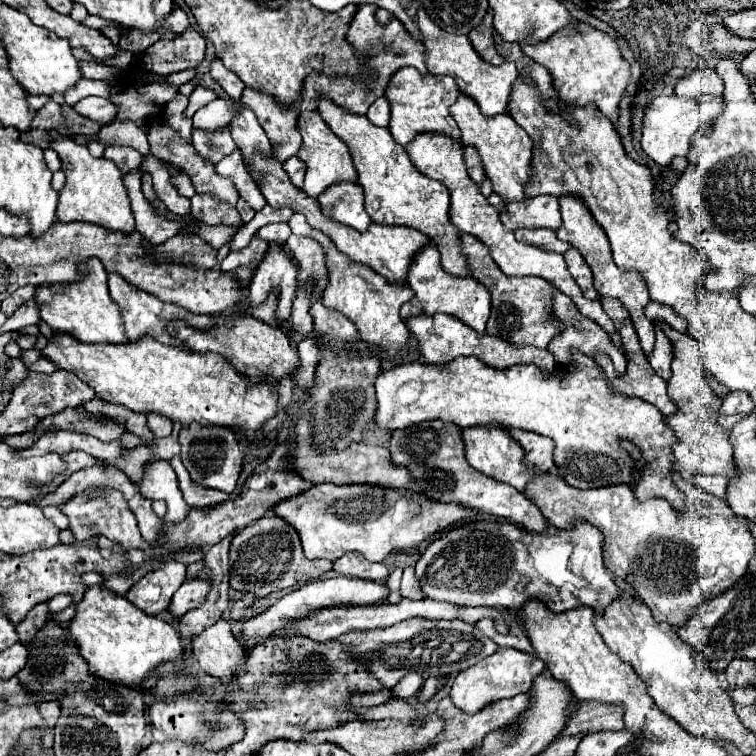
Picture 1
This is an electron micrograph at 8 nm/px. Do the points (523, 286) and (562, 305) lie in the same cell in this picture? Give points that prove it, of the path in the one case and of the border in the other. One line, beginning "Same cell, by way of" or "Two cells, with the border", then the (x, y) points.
Two cells, with the border (547, 349), (549, 341), (564, 329), (564, 325), (560, 321), (554, 320), (551, 315), (553, 306), (552, 286)

